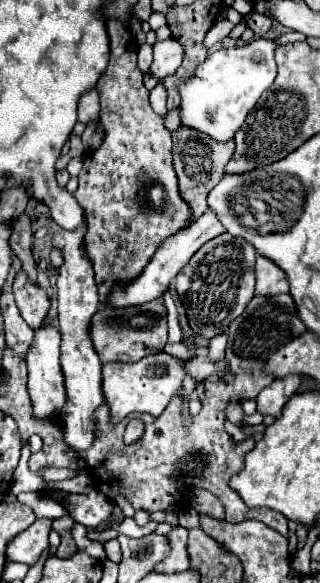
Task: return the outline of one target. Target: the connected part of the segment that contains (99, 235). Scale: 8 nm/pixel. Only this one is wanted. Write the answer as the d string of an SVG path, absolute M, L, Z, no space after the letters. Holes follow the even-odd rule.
M119 19L107 21L107 31L111 39L111 61L97 83L103 141L83 157L79 187L73 193L85 209L87 233L83 249L93 265L101 303L105 303L105 291L109 291L113 279L133 279L133 275L141 273L141 267L145 267L149 255L153 255L161 241L179 231L191 217L191 207L179 193L173 169L171 131L165 127L165 117L153 111L149 89L143 85L143 75L137 67L137 41L131 29ZM147 181L163 185L167 193L163 213L149 213L147 203L139 199L139 189ZM161 217L165 217L165 223L161 223Z

